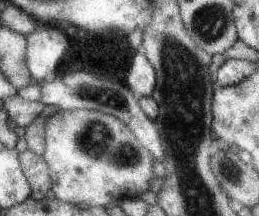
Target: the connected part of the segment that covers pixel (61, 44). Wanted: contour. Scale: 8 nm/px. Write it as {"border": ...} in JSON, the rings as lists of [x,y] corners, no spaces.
{"border":[[[42,24],[34,33],[27,35],[29,39],[28,63],[33,82],[53,80],[61,71],[61,58],[67,52],[67,36],[59,32],[59,27]]]}

